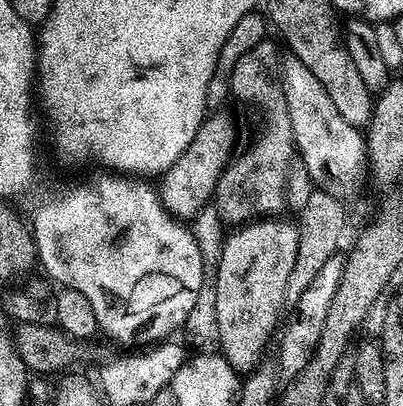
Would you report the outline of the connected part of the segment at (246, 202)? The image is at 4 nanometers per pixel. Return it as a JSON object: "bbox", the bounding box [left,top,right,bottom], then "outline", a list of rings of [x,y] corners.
{"bbox":[214,37,297,225],"outline":[[[266,37],[254,45],[250,53],[242,53],[242,57],[238,57],[238,65],[234,65],[232,76],[228,78],[231,98],[236,98],[256,122],[256,136],[252,144],[241,155],[236,153],[229,158],[216,182],[214,205],[220,210],[221,220],[228,225],[280,213],[286,207],[292,159],[294,163],[297,154],[294,129],[290,129],[290,109],[286,107],[286,93],[280,80],[282,47],[279,42],[276,43],[271,43],[271,38]]]}

